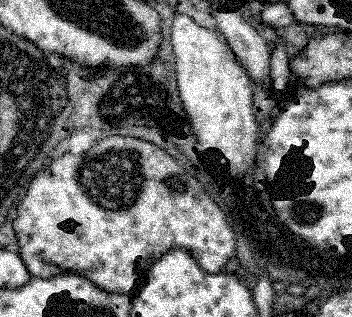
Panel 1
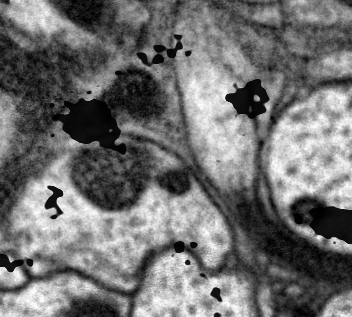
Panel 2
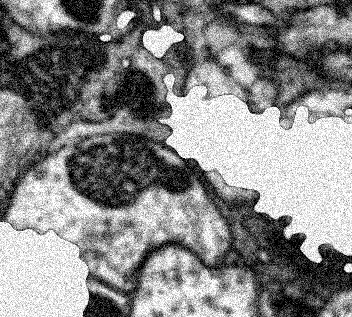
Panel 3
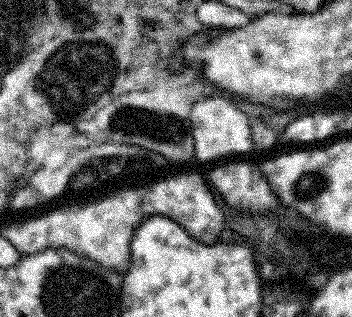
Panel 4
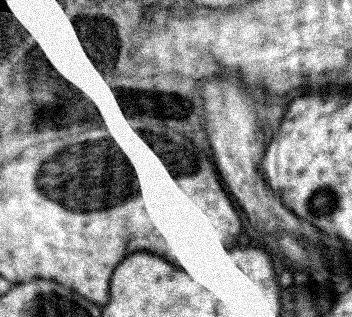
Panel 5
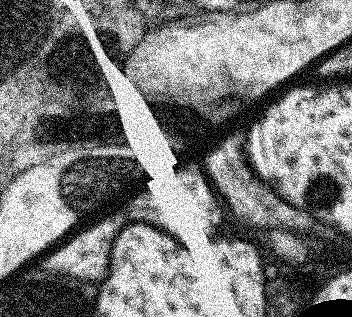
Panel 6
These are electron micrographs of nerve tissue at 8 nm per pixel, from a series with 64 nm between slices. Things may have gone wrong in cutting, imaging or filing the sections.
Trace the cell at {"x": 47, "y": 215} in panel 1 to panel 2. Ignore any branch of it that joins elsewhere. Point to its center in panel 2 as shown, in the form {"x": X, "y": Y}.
{"x": 104, "y": 211}

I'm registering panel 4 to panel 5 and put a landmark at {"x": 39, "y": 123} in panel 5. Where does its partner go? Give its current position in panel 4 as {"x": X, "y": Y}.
{"x": 58, "y": 127}

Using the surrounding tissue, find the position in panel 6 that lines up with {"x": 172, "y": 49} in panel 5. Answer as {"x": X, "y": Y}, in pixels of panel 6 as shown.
{"x": 183, "y": 60}

